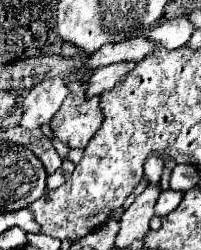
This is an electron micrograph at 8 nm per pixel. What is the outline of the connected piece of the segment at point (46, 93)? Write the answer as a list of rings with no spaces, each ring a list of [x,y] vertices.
[[[53,77],[49,81],[33,87],[31,91],[27,91],[21,101],[25,107],[21,127],[33,129],[33,127],[41,127],[41,125],[49,123],[55,117],[55,113],[59,111],[61,103],[67,95],[69,95],[69,89],[61,77]]]

